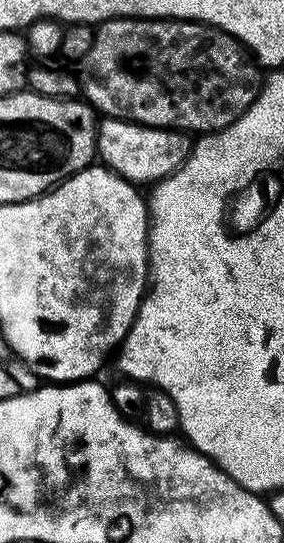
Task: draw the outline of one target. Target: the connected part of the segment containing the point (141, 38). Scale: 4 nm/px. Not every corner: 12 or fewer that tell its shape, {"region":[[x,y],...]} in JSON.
{"region":[[96,25],[80,91],[102,117],[212,134],[261,91],[222,28]]}

